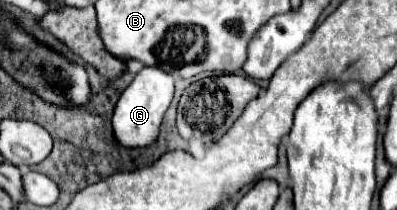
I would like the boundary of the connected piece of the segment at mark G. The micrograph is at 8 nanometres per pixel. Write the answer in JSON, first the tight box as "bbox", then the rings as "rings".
{"bbox":[112,68,174,148],"rings":[[[142,68],[136,78],[130,82],[130,86],[122,92],[112,118],[114,138],[124,148],[144,148],[158,140],[160,124],[164,120],[164,114],[172,102],[174,96],[174,76],[164,74],[164,70],[156,68]]]}

